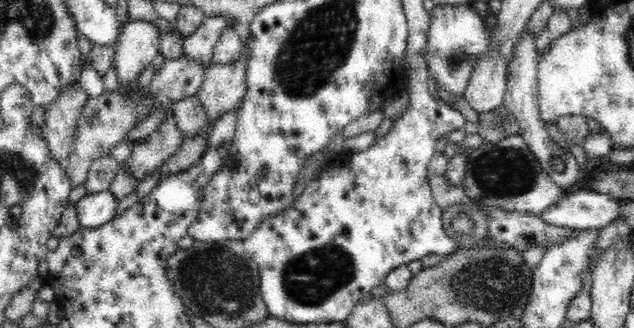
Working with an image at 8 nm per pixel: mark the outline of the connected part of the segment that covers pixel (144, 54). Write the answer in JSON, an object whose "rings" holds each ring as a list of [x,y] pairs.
{"rings":[[[129,20],[121,25],[112,64],[121,91],[137,83],[137,78],[159,54],[161,30],[153,22]]]}

